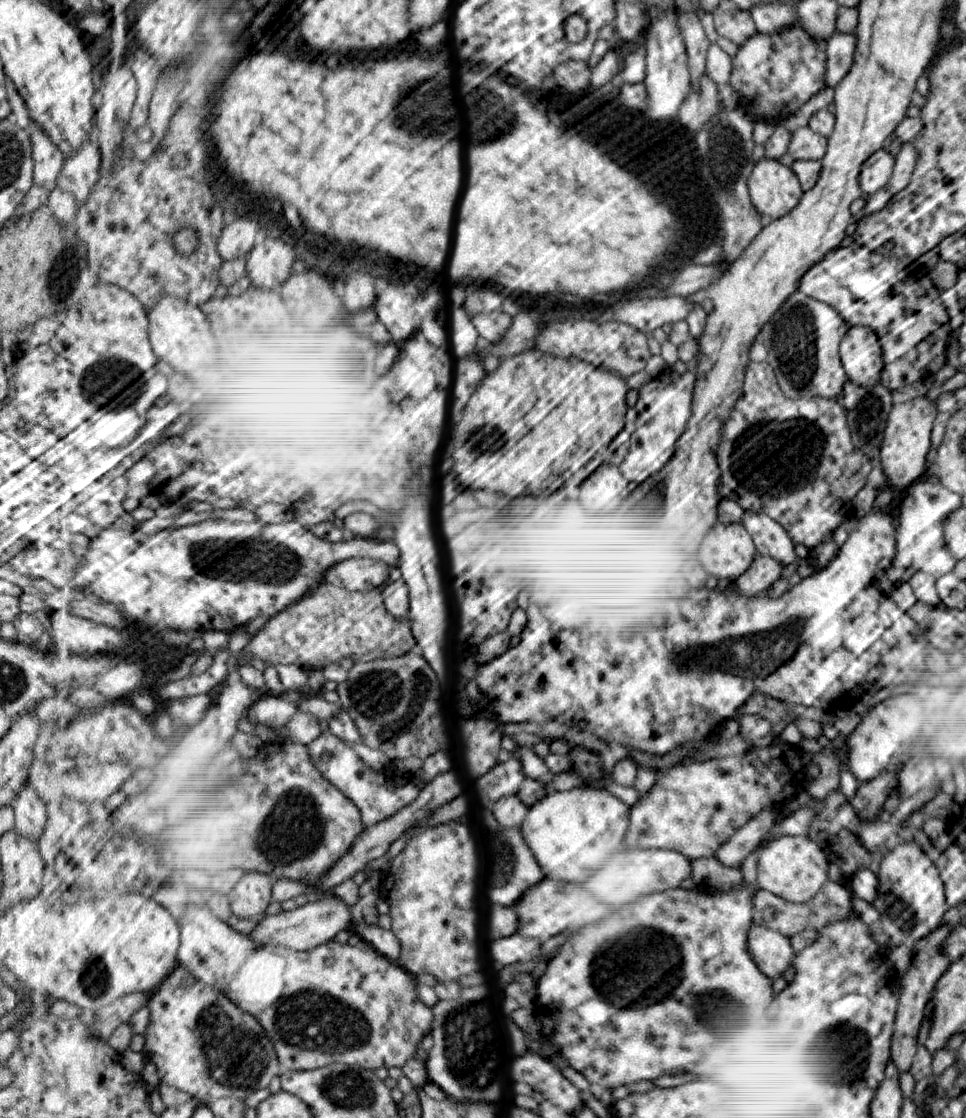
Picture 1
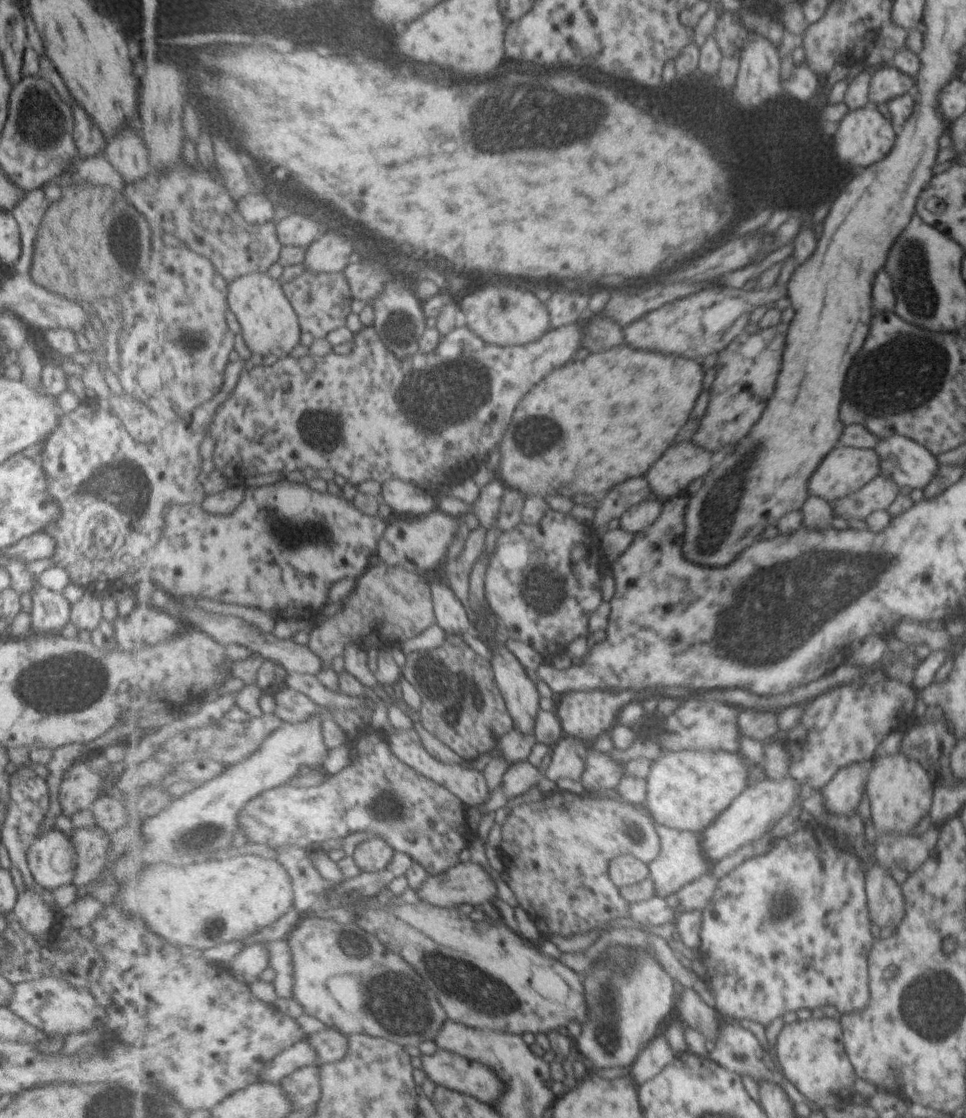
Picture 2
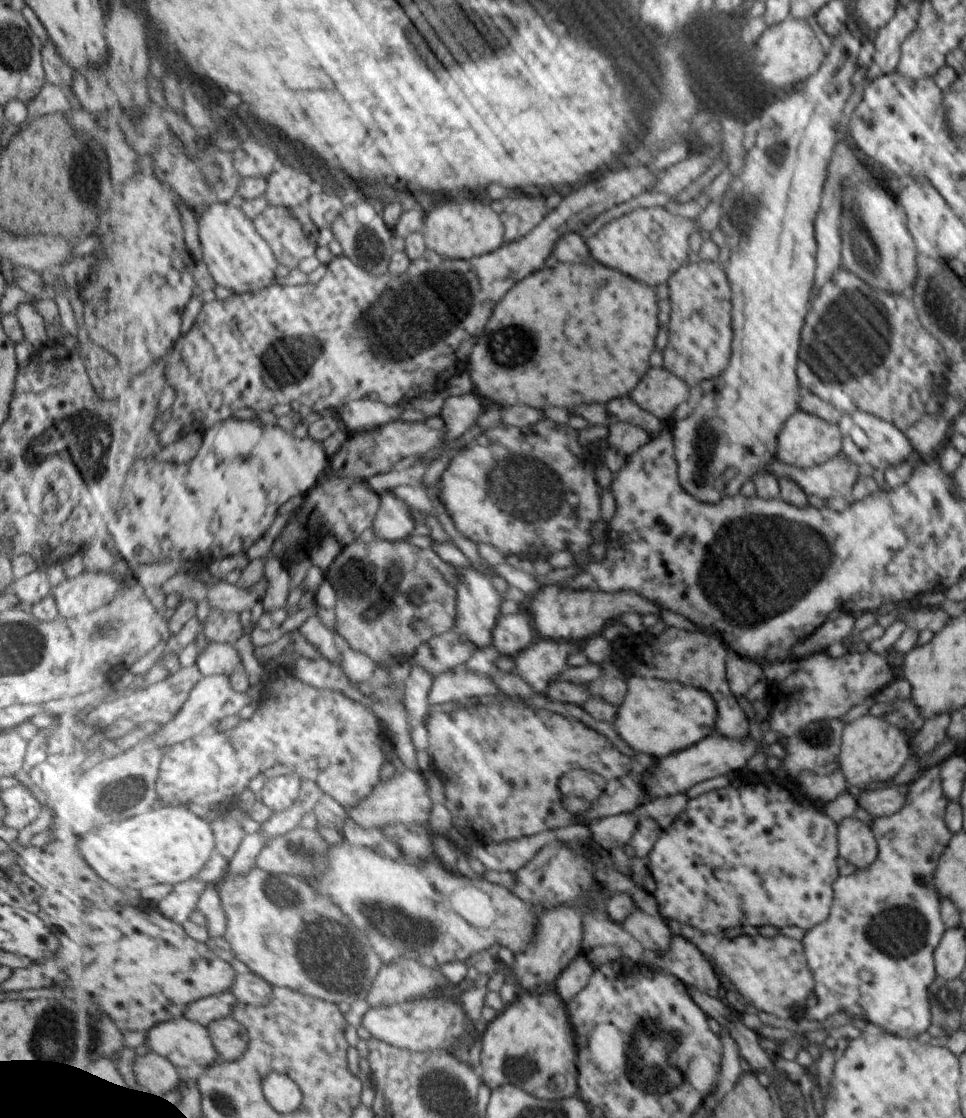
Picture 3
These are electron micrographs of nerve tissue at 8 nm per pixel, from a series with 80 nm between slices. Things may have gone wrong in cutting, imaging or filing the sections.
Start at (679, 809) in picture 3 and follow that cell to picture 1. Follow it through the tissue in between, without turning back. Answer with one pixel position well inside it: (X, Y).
(522, 949)

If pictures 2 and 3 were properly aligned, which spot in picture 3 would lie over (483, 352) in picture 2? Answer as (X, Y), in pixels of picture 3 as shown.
(451, 266)

